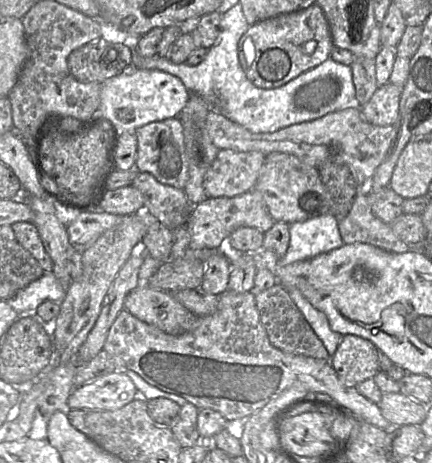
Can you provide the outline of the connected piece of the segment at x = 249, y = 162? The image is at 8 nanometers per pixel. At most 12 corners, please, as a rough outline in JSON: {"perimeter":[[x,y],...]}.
{"perimeter":[[221,149],[208,198],[252,190],[266,155]]}

